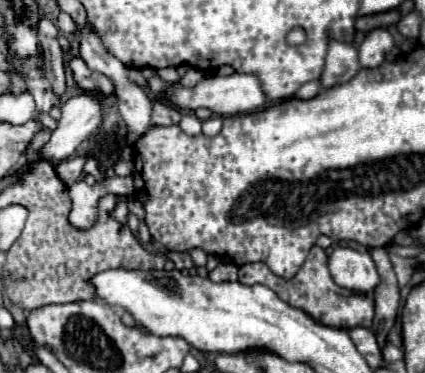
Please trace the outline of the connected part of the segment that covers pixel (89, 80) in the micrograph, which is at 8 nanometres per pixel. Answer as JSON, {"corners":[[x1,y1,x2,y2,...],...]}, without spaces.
{"corners":[[73,59,69,67,73,69,73,77,75,77,77,87,81,87,83,91,97,91,103,97,111,95,113,83,105,75,101,75,97,71,87,71,83,59]]}

